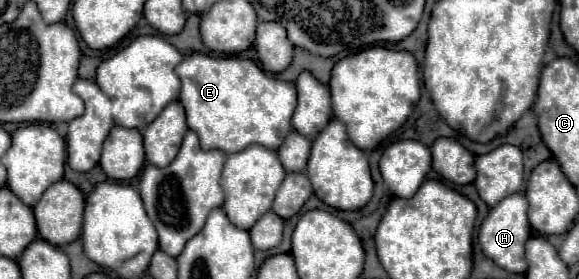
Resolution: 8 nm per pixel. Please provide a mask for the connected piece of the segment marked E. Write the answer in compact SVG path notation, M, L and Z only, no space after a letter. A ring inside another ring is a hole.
M193 52L183 58L177 66L177 76L181 78L179 102L187 112L187 126L199 134L203 150L223 150L227 154L241 152L245 146L261 144L269 150L277 150L281 142L291 132L291 116L297 106L297 90L293 82L283 82L269 78L253 60L243 58L213 58L207 54Z

